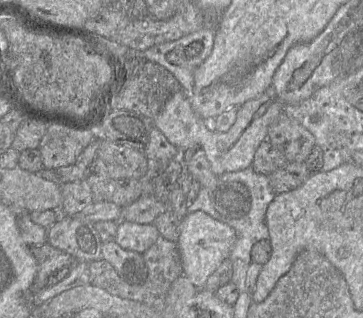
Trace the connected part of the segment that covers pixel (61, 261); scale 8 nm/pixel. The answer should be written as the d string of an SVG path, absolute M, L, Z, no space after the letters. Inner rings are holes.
M47 242L38 246L30 246L30 250L38 266L32 284L32 291L39 291L47 287L47 278L54 271L64 267L72 268L77 262L72 255L51 246Z

